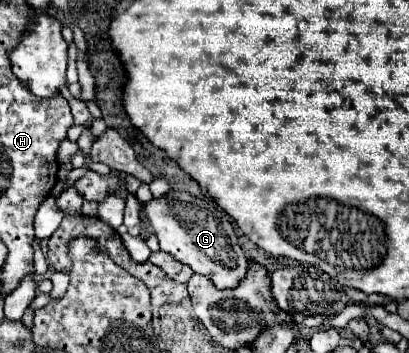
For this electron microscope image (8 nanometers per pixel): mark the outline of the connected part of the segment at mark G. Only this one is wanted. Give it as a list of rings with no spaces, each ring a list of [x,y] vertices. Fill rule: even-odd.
[[[169,191],[161,199],[143,205],[151,229],[159,239],[161,251],[173,255],[177,261],[189,265],[193,273],[209,277],[217,289],[235,289],[247,273],[247,257],[237,243],[235,227],[227,217],[203,213],[197,197],[185,191]]]

